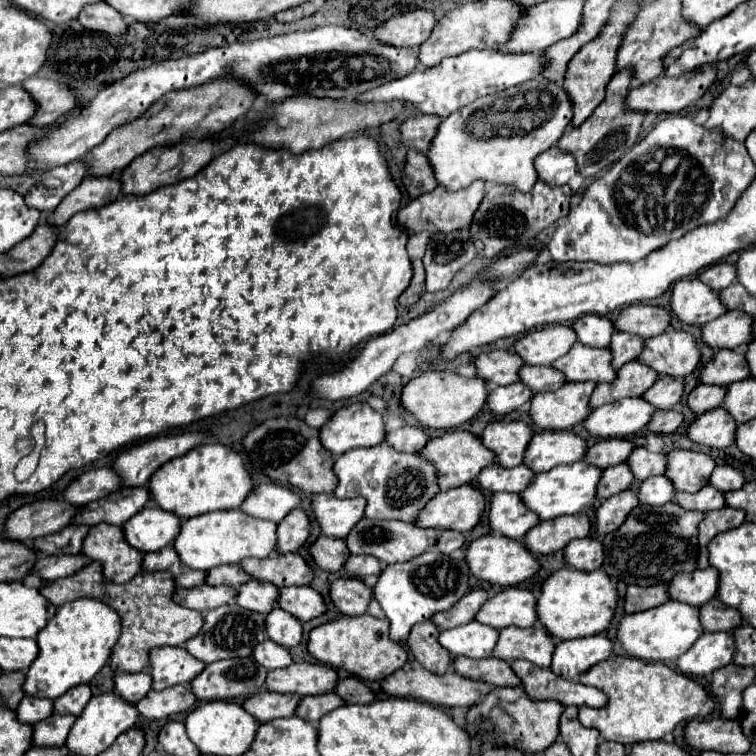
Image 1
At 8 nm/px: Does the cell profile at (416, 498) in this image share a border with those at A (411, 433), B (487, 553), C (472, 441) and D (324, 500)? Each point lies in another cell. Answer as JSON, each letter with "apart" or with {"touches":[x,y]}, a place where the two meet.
{"A":{"touches":[400,450]},"B":"apart","C":{"touches":[432,465]},"D":{"touches":[353,497]}}

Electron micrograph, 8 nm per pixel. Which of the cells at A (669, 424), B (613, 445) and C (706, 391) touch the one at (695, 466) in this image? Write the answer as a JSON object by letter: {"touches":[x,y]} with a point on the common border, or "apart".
{"A":"apart","B":"apart","C":"apart"}

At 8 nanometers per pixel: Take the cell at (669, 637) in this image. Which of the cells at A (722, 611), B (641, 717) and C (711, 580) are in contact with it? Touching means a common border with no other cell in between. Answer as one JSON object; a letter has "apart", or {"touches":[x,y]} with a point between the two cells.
{"A":{"touches":[700,620]},"B":{"touches":[647,660]},"C":{"touches":[684,602]}}

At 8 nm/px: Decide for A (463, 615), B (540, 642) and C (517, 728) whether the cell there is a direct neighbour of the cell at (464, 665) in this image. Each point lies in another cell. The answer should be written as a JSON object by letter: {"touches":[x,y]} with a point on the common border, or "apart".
{"A":"apart","B":{"touches":[501,658]},"C":{"touches":[506,686]}}

